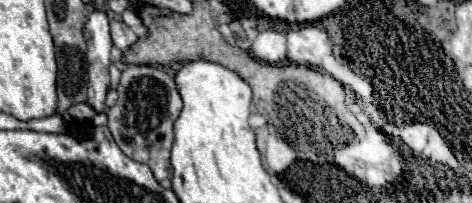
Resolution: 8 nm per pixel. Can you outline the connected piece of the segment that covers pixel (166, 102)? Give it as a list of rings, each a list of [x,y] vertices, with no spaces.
[[[127,66],[121,72],[121,80],[117,86],[117,102],[113,108],[107,110],[109,116],[109,130],[123,150],[135,162],[147,164],[155,178],[161,182],[171,178],[171,146],[173,146],[173,122],[177,120],[183,102],[179,90],[175,88],[175,78],[155,66]]]

